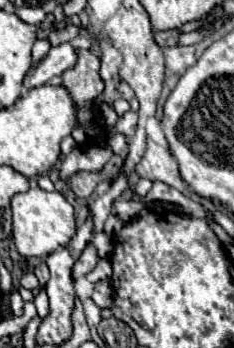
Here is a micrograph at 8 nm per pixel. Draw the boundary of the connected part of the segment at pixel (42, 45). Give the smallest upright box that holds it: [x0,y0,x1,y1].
[32,38,50,64]

